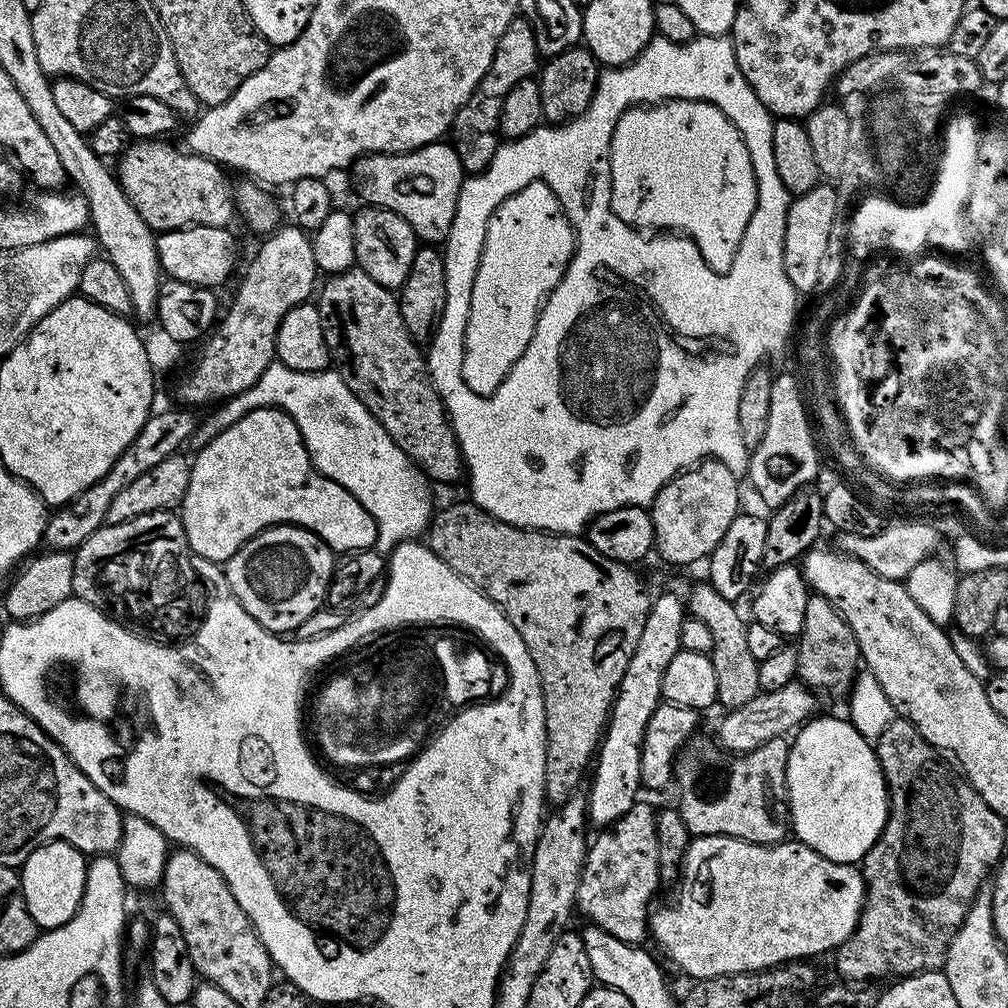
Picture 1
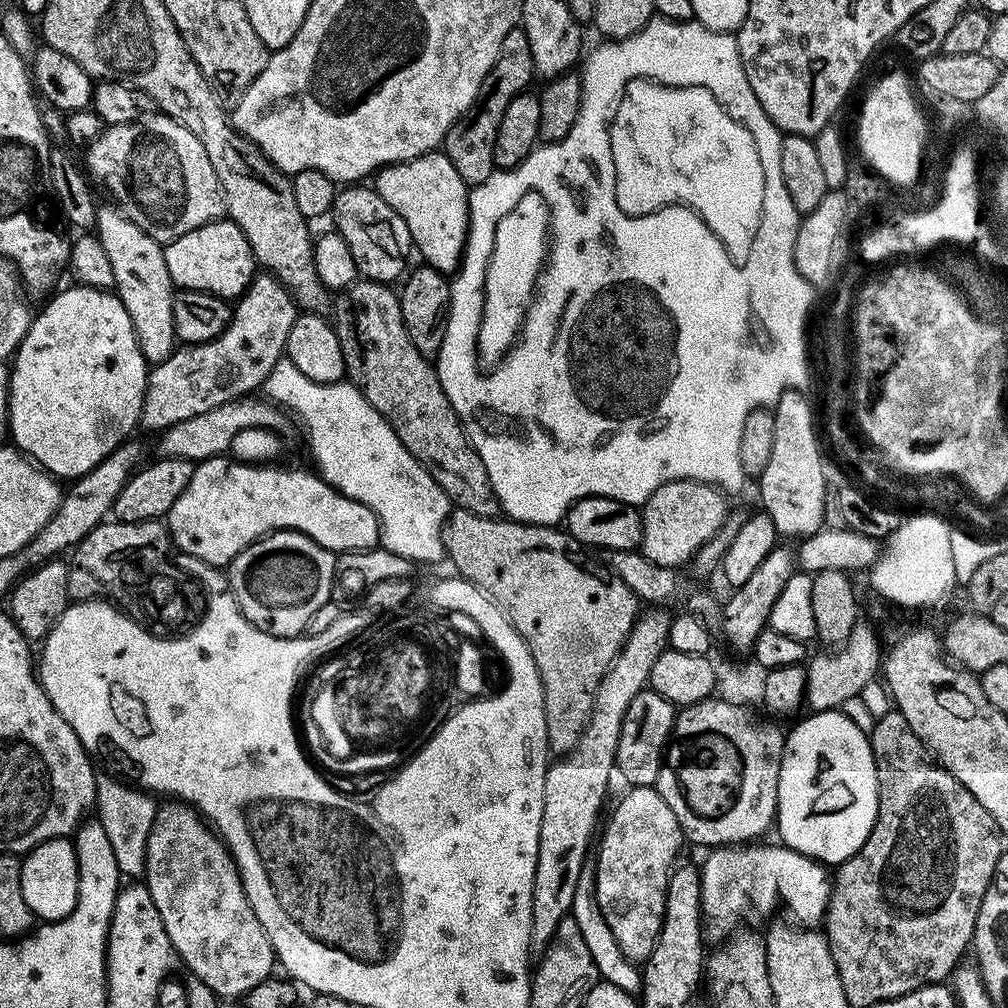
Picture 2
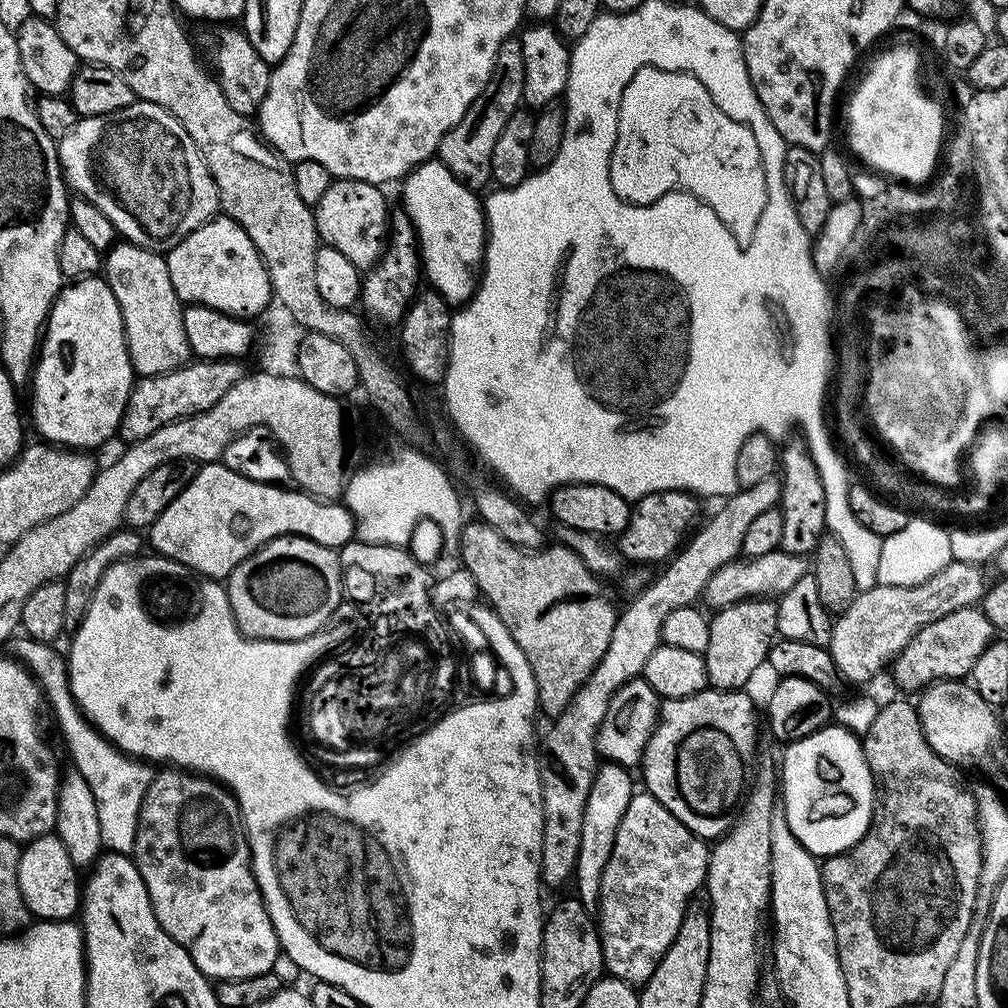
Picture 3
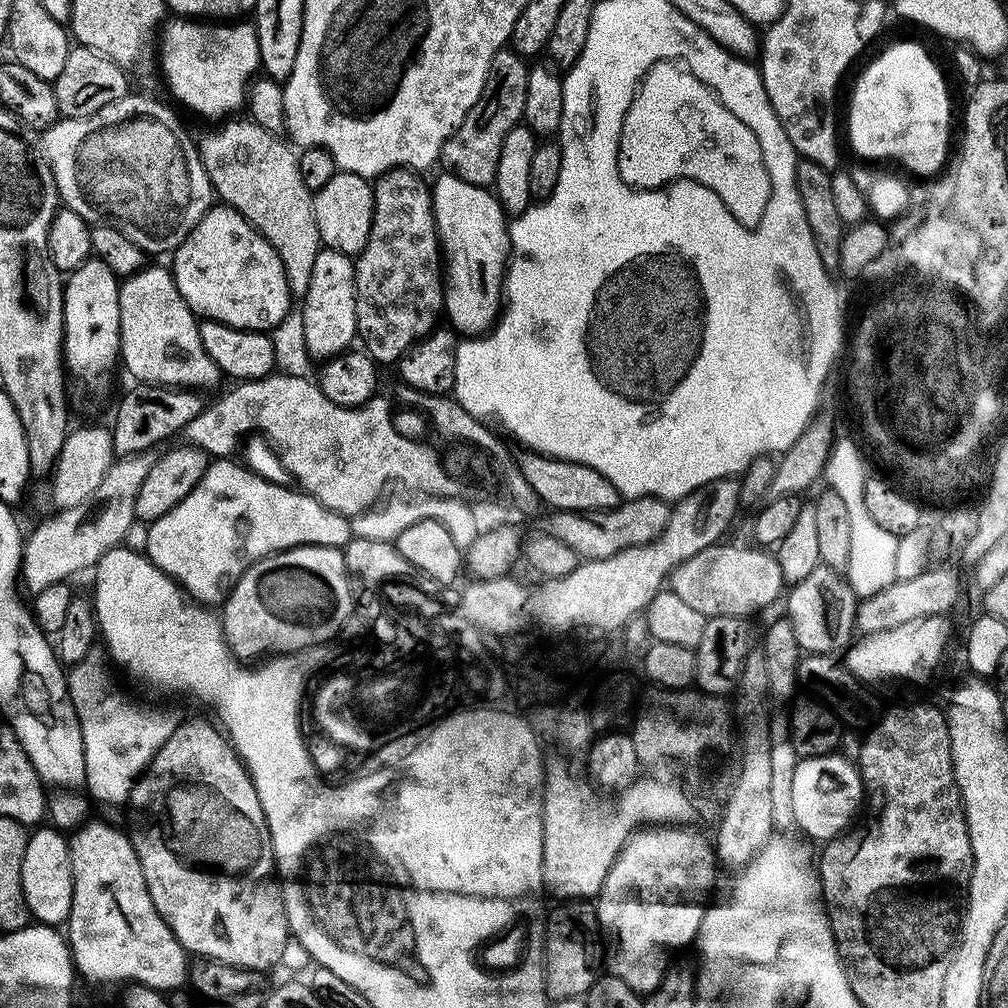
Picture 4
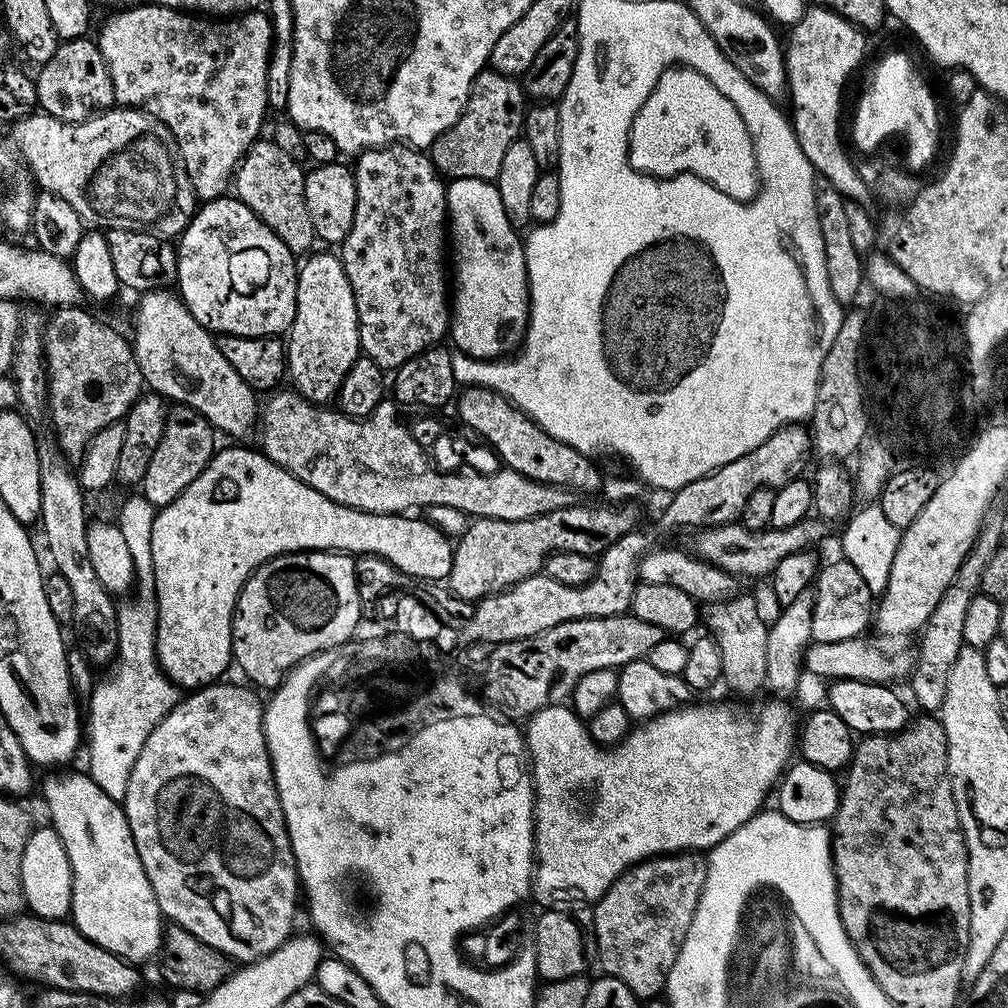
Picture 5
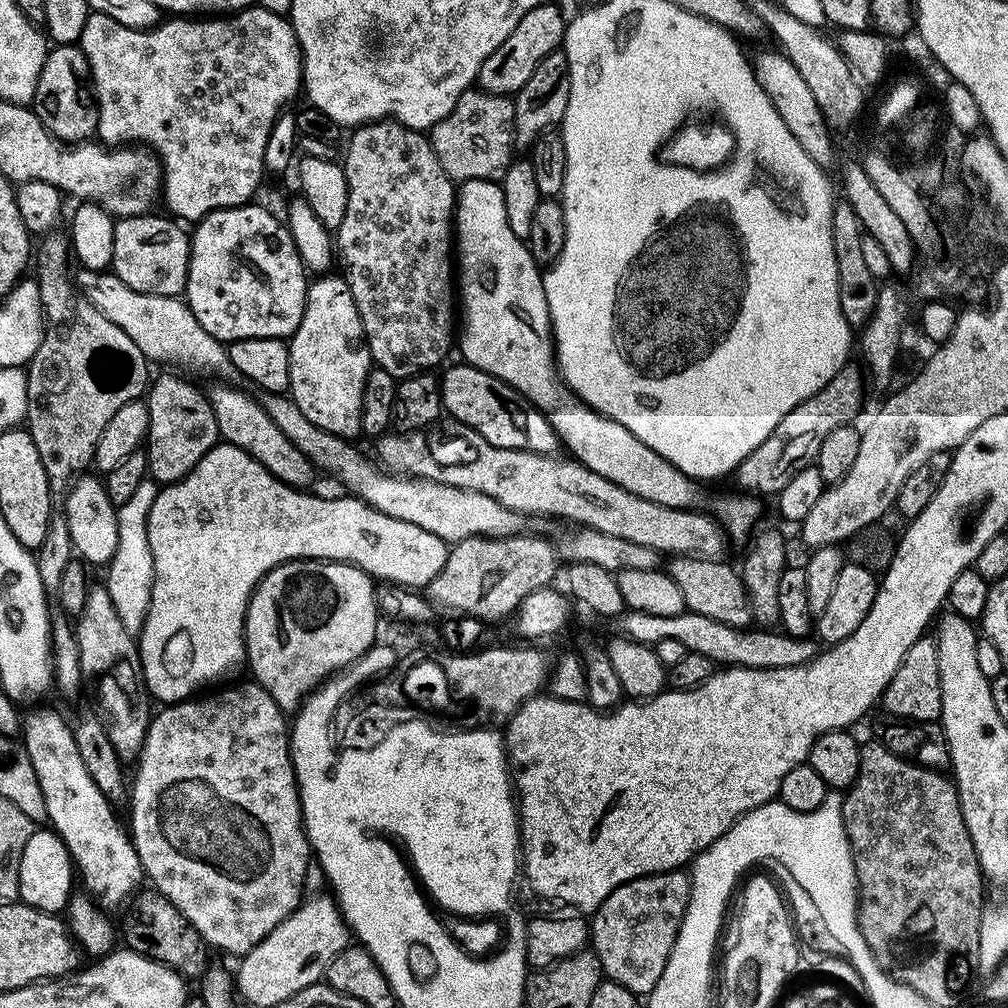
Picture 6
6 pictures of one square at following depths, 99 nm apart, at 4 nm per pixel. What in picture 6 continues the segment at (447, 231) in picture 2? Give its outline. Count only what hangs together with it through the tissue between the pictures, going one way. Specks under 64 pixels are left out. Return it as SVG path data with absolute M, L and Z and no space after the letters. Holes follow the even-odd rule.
M465 180L459 185L454 205L454 252L458 257L458 352L460 348L461 354L464 355L461 356L463 363L473 364L478 370L482 370L486 374L506 382L515 392L525 396L535 408L539 408L548 417L550 426L554 426L554 430L559 434L563 447L565 449L569 448L572 451L569 453L579 460L581 464L586 465L590 470L594 470L594 474L602 474L602 478L610 478L610 482L622 486L622 490L630 490L630 494L638 494L638 498L646 498L650 502L658 502L658 506L692 508L695 505L695 500L700 496L699 490L696 489L699 488L697 481L686 474L682 474L682 470L678 470L670 461L662 458L662 454L650 450L650 446L646 446L646 442L642 442L634 434L630 434L630 430L626 430L626 426L614 422L609 416L604 416L602 413L589 408L587 404L583 404L579 398L568 391L568 385L561 380L556 366L556 345L552 339L552 319L550 318L550 310L544 293L544 278L536 259L533 258L532 253L528 250L527 243L518 239L514 234L514 230L510 230L510 222L506 222L506 202L502 202L502 190L497 181Z

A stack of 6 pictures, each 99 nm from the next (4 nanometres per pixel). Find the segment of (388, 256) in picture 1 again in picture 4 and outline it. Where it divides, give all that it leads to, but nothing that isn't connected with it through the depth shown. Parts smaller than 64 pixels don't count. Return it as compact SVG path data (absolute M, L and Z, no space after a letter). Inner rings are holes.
M337 166L333 172L326 174L326 178L322 178L322 182L309 187L308 197L314 206L314 222L318 226L321 245L353 258L359 256L366 246L370 222L374 218L374 204L368 196L365 177Z

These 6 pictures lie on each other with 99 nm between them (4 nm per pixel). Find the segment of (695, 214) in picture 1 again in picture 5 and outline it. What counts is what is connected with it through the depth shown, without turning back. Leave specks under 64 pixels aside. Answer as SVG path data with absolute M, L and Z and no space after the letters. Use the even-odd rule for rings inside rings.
M673 66L660 76L628 131L628 162L646 176L697 176L735 200L750 201L760 191L754 146L742 114L693 68Z

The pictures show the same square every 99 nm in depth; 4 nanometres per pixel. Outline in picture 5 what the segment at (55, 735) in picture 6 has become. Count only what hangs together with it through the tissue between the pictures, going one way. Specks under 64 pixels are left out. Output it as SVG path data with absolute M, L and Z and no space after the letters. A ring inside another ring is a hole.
M60 770L57 776L48 776L44 780L44 800L48 803L48 816L50 819L50 827L58 834L58 838L62 838L62 846L66 846L66 858L70 858L70 870L72 871L72 911L70 913L71 923L76 925L81 934L86 938L90 938L90 942L94 942L98 946L102 946L102 950L110 950L110 954L114 954L118 958L127 960L137 966L143 965L143 960L148 960L151 956L155 957L160 951L160 945L164 938L165 921L160 914L160 907L154 898L154 890L150 886L150 882L146 878L146 870L142 870L142 858L138 858L138 850L134 846L134 838L130 834L130 826L128 819L124 813L121 801L110 798L110 794L106 794L106 790L102 790L102 786L98 786L92 781L91 775L80 772L64 772L68 770Z

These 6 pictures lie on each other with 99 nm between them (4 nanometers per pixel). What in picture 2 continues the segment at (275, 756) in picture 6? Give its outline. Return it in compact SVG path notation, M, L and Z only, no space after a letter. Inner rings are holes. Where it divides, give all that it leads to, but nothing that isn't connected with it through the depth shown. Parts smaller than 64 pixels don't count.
M164 802L157 807L154 826L150 826L150 838L146 842L142 880L150 898L154 898L154 906L158 906L162 926L166 926L166 934L177 957L183 967L185 964L192 971L195 979L206 982L206 986L221 998L242 998L254 990L258 982L269 979L270 964L274 959L270 938L262 930L262 922L258 922L246 898L232 853L191 804Z

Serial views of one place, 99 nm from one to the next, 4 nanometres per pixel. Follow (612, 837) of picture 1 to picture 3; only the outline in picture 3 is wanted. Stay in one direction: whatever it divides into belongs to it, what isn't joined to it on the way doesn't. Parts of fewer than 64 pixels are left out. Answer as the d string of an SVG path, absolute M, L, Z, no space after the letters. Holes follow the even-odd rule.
M647 790L637 791L622 814L622 822L614 838L614 854L606 862L600 887L598 905L598 931L604 955L604 967L609 977L624 980L633 986L643 986L654 974L662 954L670 950L670 942L678 936L678 926L690 910L688 899L705 887L708 878L709 845L695 836L690 829L682 826L662 802L658 802Z

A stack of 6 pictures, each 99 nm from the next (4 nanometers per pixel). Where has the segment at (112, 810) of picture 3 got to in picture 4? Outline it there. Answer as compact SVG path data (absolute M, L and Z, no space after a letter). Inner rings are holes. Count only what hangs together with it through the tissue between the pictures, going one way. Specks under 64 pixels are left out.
M76 666L67 673L68 693L82 730L86 792L95 803L97 800L108 808L120 808L123 804L125 807L133 786L148 771L149 762L158 754L166 738L170 738L177 721L164 712L155 712L127 700L112 685L112 676L106 669L88 667Z

